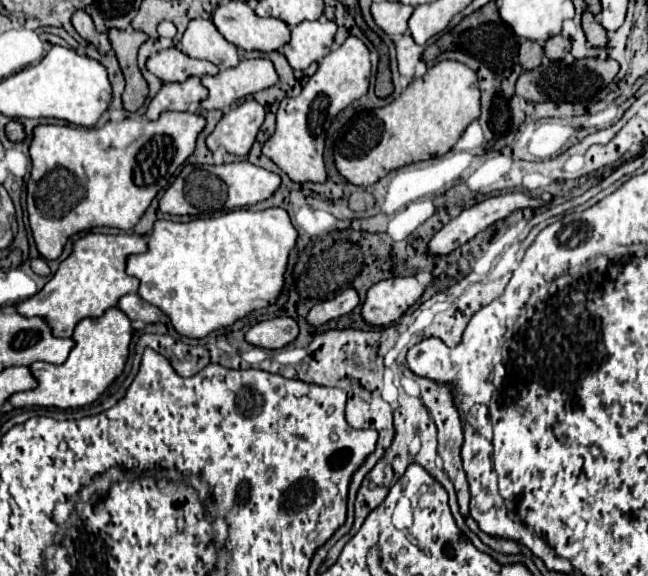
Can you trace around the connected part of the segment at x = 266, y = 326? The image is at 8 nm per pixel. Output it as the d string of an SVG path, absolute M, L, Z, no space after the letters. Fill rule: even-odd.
M274 317L268 321L260 321L246 333L248 343L264 349L286 347L296 337L298 337L298 323L292 317Z

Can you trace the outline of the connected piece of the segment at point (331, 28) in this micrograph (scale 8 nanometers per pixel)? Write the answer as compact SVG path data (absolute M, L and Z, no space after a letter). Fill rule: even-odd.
M320 17L316 21L298 23L292 29L290 41L284 45L284 55L292 69L304 71L310 63L320 61L330 53L330 45L334 43L336 23Z

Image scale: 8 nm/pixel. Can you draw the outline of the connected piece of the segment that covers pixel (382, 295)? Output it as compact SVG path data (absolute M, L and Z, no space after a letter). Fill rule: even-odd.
M396 277L378 281L368 289L362 305L362 317L370 325L388 325L404 315L424 293L424 285L416 277Z

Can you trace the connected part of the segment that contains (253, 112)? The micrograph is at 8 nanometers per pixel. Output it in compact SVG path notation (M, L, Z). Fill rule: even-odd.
M246 99L244 103L234 105L228 113L224 113L212 131L212 137L228 153L246 155L264 123L264 115L264 107L258 101Z

